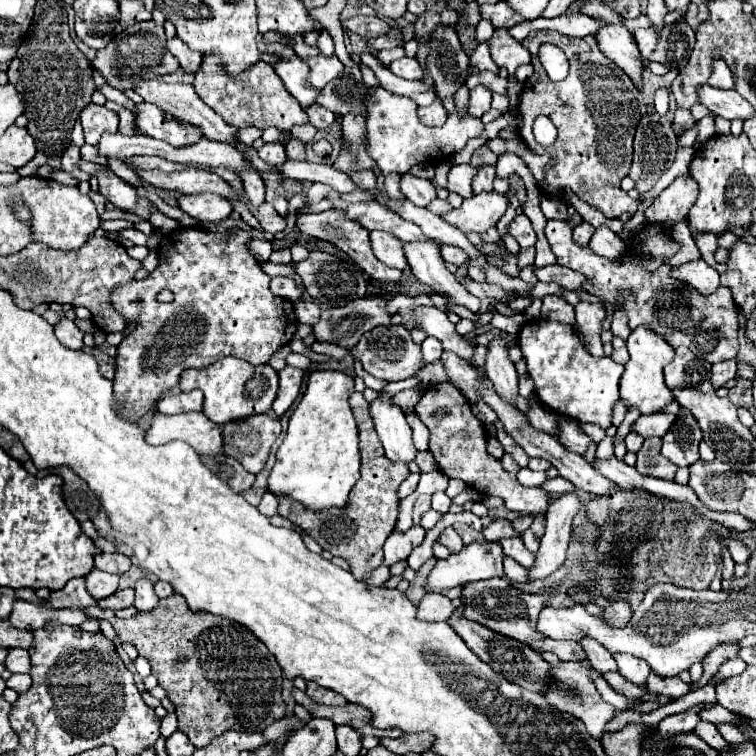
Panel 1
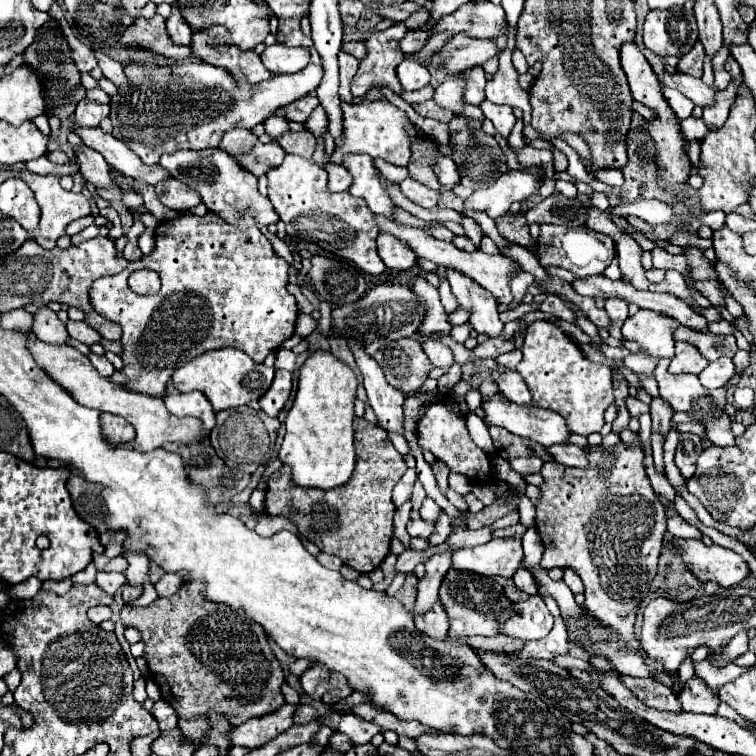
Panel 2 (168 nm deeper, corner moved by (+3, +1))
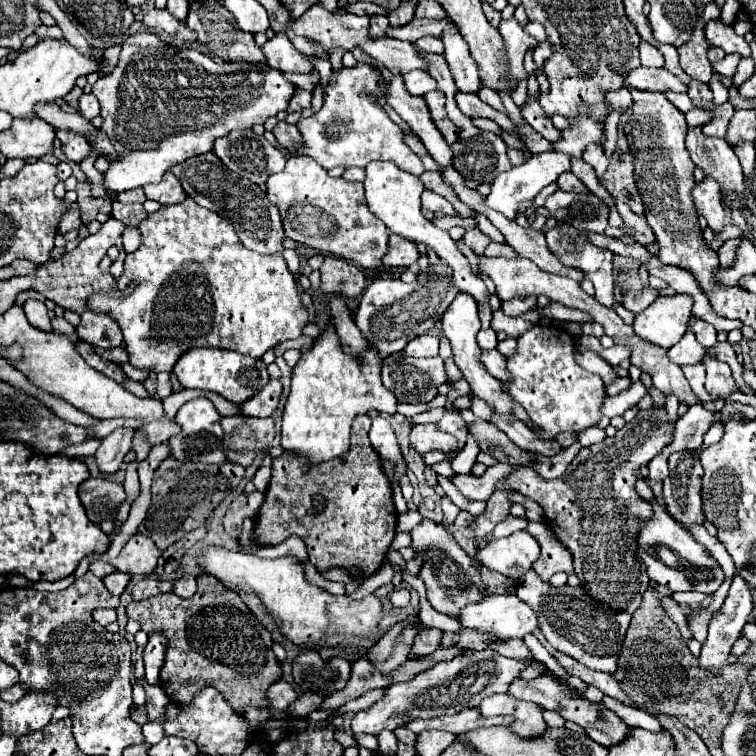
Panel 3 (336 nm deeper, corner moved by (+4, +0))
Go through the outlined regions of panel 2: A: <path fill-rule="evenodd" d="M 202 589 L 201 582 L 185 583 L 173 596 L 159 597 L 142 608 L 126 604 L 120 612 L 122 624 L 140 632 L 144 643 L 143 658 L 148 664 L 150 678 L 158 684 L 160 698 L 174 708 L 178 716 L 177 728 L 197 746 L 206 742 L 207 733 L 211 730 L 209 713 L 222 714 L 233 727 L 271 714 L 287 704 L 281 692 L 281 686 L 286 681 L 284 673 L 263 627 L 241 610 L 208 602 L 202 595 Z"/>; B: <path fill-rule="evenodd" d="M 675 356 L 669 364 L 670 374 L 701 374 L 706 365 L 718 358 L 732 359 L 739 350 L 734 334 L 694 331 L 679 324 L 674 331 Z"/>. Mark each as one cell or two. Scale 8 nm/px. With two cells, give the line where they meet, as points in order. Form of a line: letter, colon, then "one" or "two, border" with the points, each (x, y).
A: one
B: two, border (675, 341), (683, 340), (689, 342), (709, 361)

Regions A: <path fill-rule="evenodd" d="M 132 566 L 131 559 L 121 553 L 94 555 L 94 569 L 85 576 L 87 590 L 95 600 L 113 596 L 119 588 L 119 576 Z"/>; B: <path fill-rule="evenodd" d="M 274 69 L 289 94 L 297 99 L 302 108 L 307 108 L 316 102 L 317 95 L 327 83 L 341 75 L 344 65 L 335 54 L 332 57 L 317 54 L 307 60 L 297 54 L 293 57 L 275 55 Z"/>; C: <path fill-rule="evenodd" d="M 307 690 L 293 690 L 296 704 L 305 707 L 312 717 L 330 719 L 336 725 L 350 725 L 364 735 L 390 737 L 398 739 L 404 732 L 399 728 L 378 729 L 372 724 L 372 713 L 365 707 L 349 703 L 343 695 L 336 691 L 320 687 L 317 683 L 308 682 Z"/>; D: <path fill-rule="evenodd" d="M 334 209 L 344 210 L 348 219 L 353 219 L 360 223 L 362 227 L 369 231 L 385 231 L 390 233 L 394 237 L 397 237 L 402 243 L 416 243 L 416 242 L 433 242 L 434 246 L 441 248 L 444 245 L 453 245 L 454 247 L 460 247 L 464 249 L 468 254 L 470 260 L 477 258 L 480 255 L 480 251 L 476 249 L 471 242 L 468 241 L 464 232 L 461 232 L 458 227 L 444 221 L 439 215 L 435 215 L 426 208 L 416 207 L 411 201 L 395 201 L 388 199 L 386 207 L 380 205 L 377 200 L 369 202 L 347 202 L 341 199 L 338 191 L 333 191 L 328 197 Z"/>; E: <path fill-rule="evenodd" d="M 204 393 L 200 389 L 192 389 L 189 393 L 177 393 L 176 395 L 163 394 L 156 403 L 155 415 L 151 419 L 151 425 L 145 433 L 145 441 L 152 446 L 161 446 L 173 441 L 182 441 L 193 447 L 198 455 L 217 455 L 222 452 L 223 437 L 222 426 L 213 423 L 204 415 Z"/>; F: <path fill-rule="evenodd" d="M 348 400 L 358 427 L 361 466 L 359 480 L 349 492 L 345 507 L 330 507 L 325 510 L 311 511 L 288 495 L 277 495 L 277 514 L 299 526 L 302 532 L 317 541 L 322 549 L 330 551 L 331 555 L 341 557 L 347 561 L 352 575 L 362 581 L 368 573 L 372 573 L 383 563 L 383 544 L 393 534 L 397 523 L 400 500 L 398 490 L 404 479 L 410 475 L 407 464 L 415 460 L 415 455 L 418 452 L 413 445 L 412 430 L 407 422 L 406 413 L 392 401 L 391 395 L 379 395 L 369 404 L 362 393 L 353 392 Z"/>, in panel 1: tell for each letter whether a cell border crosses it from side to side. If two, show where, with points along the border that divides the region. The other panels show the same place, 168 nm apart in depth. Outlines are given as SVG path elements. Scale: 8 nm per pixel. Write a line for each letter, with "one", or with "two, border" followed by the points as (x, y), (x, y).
A: two, border (94, 568), (113, 572), (118, 576)
B: two, border (306, 60), (305, 62), (309, 69), (307, 84), (319, 90)
C: two, border (306, 692), (311, 699), (323, 704), (348, 704)
D: two, border (387, 207), (399, 213), (406, 220), (414, 222), (424, 234), (435, 239), (441, 245)
E: two, border (156, 410), (165, 414), (193, 410), (201, 412)
F: two, border (370, 404), (369, 414), (384, 454), (393, 461), (401, 461), (406, 464)

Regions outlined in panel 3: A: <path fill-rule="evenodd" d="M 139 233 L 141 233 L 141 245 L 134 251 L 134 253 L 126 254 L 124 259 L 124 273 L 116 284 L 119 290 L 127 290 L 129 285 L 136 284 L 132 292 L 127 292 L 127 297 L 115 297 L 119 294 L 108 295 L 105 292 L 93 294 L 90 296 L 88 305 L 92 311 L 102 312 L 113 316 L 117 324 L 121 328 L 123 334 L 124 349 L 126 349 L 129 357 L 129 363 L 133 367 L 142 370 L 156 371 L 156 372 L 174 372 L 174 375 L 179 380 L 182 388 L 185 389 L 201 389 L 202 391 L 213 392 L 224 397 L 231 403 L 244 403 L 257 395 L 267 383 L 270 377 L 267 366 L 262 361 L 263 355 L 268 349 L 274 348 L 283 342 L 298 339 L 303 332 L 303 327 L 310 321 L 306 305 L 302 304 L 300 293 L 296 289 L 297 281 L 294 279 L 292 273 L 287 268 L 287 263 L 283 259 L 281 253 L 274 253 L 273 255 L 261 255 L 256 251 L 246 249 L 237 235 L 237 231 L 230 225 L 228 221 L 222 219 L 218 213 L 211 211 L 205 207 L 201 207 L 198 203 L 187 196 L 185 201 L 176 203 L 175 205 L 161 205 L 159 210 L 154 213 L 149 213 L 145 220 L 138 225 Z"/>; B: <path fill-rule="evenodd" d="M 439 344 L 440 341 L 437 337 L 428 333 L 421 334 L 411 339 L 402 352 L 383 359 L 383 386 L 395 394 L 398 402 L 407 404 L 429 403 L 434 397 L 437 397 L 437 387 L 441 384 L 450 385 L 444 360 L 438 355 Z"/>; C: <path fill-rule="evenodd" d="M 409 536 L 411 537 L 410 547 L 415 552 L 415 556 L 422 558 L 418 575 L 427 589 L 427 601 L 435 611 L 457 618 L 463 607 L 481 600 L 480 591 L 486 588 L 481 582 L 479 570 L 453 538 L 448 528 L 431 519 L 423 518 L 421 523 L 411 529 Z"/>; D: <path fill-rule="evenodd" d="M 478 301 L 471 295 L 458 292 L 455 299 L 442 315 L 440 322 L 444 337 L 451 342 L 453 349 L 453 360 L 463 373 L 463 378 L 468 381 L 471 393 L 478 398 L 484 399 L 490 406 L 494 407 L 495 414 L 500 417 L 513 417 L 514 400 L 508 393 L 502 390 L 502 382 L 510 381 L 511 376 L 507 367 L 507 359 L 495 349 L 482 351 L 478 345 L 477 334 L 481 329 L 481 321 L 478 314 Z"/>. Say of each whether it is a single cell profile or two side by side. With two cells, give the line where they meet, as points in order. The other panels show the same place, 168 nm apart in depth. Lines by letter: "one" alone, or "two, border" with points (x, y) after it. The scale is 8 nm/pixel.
A: two, border (260, 358), (228, 348), (197, 346), (183, 353), (174, 363), (172, 370)
B: two, border (402, 351), (405, 355), (413, 357), (437, 355)
C: one
D: two, border (482, 351), (479, 355), (480, 362), (490, 374), (501, 382)

